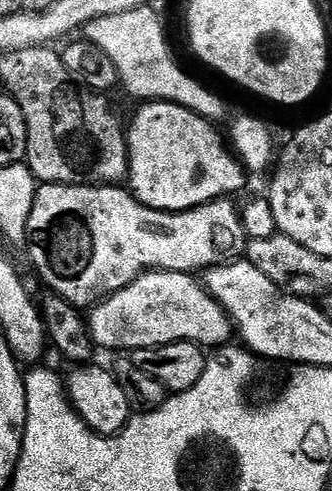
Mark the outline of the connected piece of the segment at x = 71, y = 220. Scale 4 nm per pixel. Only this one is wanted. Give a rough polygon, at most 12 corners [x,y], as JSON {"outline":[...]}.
{"outline":[[38,187],[25,254],[96,306],[149,270],[206,272],[249,241],[231,200],[154,210],[130,189]]}

